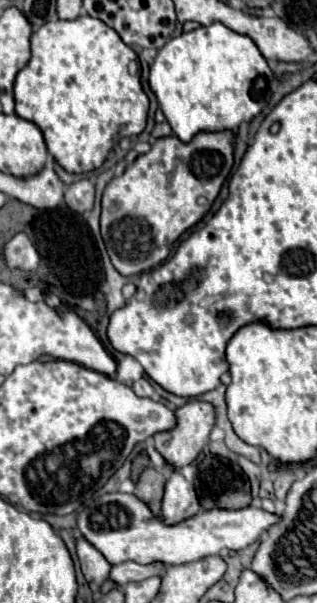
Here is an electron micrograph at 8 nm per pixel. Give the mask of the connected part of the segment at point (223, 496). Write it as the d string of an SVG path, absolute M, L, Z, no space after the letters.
M205 454L197 462L197 480L193 482L203 508L239 510L251 504L249 480L237 464L225 458Z

